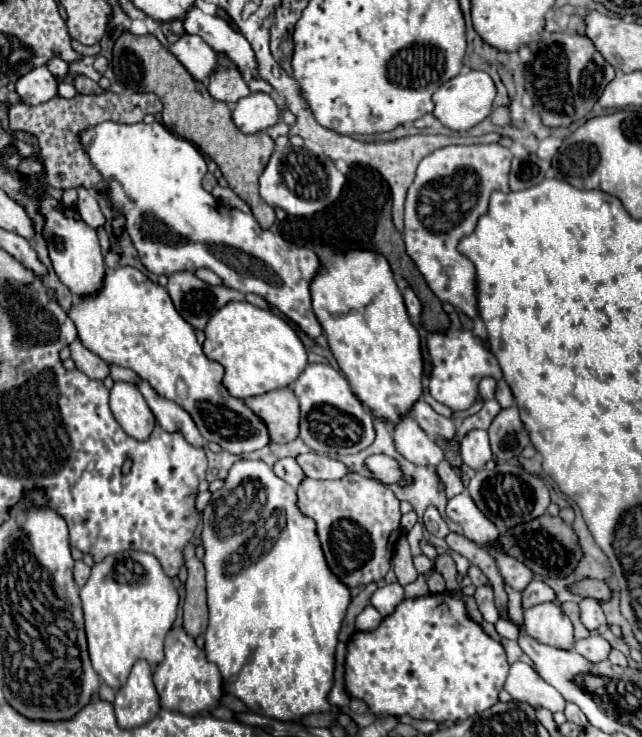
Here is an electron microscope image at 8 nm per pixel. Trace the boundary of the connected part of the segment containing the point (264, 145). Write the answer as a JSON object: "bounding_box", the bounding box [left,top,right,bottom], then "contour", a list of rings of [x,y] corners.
{"bounding_box":[112,32,276,228],"contour":[[[130,32],[120,34],[114,42],[112,66],[118,82],[124,82],[130,90],[154,92],[162,100],[164,126],[174,134],[190,140],[206,156],[210,156],[222,170],[222,176],[228,180],[228,186],[252,208],[252,214],[258,220],[258,224],[262,228],[270,228],[276,216],[272,206],[268,206],[258,194],[258,176],[262,174],[264,166],[268,164],[274,152],[274,140],[266,132],[258,134],[240,132],[232,124],[232,110],[228,108],[228,104],[214,100],[208,94],[204,82],[192,80],[192,76],[176,60],[176,56],[172,56],[172,52],[166,50],[152,34],[148,36],[134,36]]]}

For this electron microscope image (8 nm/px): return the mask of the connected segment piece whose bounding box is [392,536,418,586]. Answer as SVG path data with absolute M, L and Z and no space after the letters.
M404 536L398 540L396 554L394 554L394 560L392 560L392 562L394 562L396 578L398 578L398 582L400 582L402 586L406 586L406 584L410 584L410 582L416 580L418 572L416 572L416 568L414 568L414 564L412 564L410 546L408 546L408 542L406 542Z

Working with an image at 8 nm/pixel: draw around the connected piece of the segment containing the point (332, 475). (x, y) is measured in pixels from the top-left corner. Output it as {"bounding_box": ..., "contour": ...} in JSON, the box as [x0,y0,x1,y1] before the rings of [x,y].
{"bounding_box":[296,452,350,480],"contour":[[[316,452],[302,454],[296,460],[298,460],[300,468],[304,470],[304,474],[308,478],[314,478],[314,480],[338,480],[350,472],[350,468],[346,464],[342,464],[340,460],[320,456]]]}

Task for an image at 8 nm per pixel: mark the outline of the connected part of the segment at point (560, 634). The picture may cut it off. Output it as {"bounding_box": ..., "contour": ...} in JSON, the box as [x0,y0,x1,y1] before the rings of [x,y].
{"bounding_box":[524,602,574,648],"contour":[[[546,602],[546,604],[536,604],[532,608],[526,608],[524,626],[526,626],[526,632],[542,644],[556,646],[556,648],[574,646],[572,622],[562,612],[558,602]]]}

